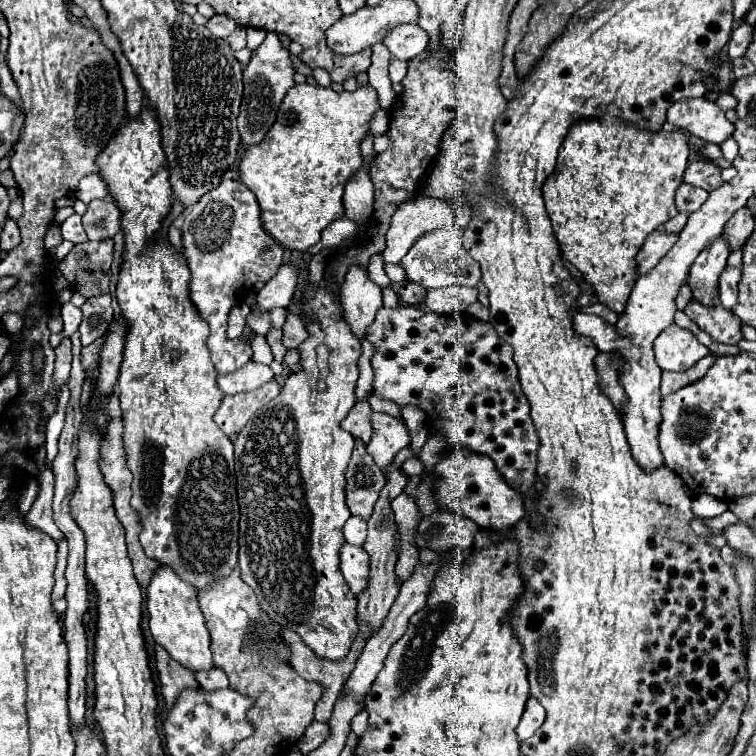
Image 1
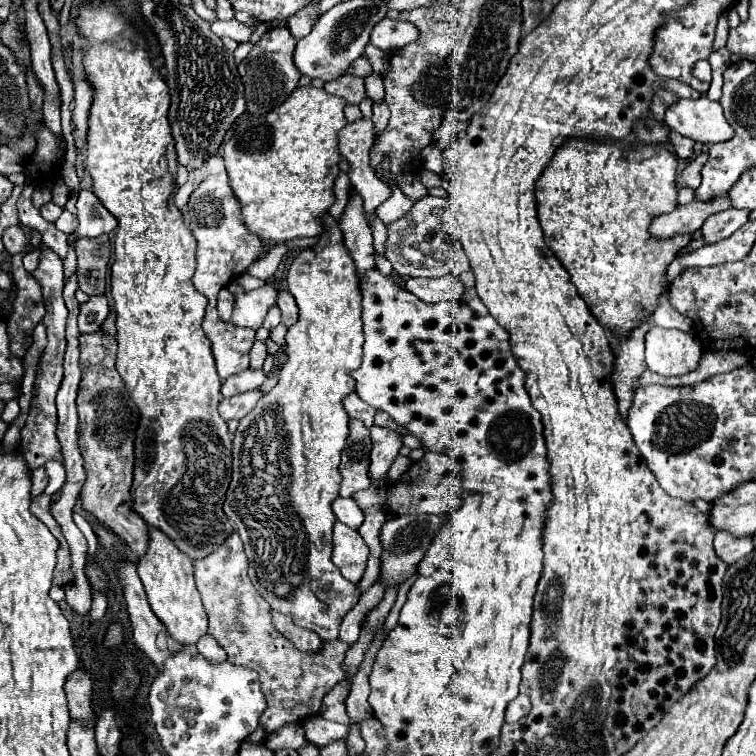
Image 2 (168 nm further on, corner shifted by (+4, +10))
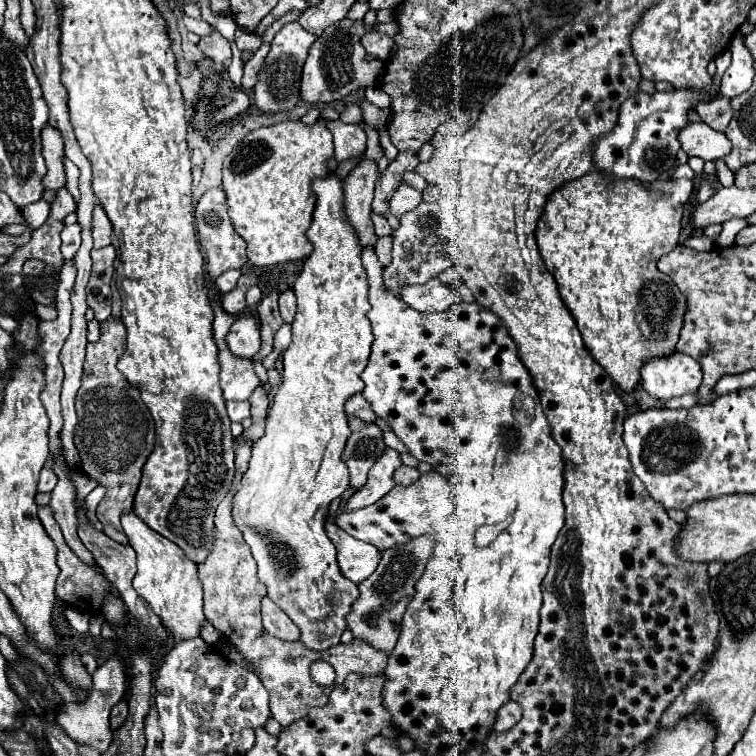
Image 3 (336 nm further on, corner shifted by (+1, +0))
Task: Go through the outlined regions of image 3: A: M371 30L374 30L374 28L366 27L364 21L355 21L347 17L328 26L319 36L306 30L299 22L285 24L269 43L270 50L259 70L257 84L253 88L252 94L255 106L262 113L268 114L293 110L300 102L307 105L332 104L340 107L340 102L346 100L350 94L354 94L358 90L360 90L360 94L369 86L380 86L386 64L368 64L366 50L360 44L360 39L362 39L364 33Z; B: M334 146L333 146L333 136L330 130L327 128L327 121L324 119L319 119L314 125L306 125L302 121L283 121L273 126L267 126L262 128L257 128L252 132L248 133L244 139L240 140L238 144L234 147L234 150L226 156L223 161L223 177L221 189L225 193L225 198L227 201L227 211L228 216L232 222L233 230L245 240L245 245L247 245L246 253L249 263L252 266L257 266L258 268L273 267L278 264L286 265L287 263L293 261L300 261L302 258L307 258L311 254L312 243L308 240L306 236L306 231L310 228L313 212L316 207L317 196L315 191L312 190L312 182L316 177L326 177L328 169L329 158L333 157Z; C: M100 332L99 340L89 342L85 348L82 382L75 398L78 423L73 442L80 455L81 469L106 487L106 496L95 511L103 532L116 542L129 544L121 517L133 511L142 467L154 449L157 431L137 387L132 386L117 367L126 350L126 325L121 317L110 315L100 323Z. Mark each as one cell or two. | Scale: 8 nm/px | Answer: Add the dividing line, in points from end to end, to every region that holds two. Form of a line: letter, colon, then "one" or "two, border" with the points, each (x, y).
A: two, border (319, 36), (308, 50), (307, 58), (302, 66), (299, 85), (299, 98), (301, 101)
B: one
C: one

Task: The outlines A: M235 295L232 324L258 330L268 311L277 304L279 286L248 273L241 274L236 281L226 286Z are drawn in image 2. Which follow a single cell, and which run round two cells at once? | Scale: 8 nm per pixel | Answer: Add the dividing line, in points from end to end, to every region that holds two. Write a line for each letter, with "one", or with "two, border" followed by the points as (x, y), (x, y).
A: two, border (236, 282), (246, 290), (254, 289), (262, 283), (266, 283)

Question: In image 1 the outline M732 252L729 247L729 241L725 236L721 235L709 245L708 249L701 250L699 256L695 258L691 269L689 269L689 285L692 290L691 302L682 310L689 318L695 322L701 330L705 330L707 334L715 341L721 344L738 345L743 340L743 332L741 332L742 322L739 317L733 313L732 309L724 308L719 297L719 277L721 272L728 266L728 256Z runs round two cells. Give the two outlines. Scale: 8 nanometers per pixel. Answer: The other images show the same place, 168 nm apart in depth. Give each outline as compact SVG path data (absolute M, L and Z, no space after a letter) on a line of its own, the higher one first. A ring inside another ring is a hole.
M721 235L709 245L708 249L701 250L689 269L689 285L695 299L710 305L719 297L719 277L728 266L728 256L732 252L729 241Z
M691 297L691 302L682 310L701 330L721 344L738 345L743 340L742 322L732 309L724 308L720 297L710 305Z

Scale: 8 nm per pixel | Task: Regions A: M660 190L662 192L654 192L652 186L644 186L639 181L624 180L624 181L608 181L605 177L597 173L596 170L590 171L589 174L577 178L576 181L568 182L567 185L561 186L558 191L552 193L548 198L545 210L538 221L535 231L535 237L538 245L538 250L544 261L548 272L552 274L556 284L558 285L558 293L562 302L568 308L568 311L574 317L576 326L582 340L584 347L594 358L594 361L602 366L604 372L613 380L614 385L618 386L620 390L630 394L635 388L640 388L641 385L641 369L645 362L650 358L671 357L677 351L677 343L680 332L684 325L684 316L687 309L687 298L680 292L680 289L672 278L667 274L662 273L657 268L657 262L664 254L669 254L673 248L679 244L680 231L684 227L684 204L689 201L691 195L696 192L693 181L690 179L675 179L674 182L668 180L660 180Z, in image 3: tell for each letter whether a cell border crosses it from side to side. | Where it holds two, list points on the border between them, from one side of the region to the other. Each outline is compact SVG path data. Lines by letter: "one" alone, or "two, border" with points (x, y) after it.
A: one

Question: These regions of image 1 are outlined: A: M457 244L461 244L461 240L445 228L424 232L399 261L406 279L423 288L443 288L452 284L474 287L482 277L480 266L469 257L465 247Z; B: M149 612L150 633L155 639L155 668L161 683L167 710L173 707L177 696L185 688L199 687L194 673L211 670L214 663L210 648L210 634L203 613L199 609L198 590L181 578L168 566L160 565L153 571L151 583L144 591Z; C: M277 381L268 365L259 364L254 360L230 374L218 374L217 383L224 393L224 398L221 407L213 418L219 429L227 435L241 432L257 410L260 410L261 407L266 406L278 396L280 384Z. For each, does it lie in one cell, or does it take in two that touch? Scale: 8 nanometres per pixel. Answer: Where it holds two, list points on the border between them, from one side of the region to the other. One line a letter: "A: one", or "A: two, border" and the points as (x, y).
A: one
B: two, border (155, 643), (159, 644), (171, 657), (193, 673)
C: two, border (274, 379), (249, 391), (224, 395)

